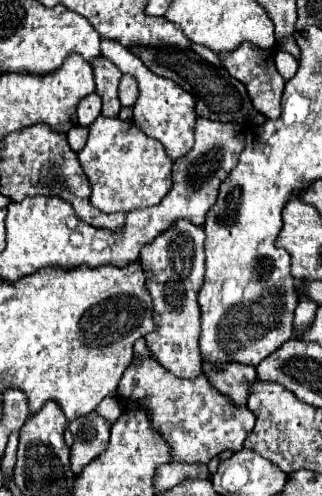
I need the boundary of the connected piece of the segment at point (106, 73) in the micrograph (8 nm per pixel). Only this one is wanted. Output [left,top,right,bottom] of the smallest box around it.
[92,56,122,116]

